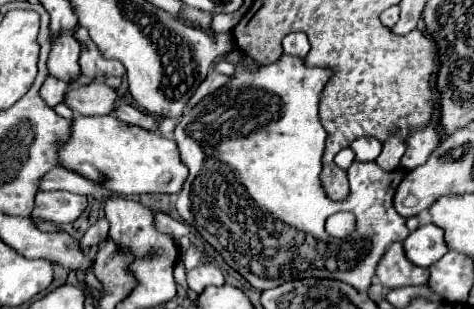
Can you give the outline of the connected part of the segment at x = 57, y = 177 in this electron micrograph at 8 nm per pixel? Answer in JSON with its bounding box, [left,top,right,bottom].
[41,167,101,200]

